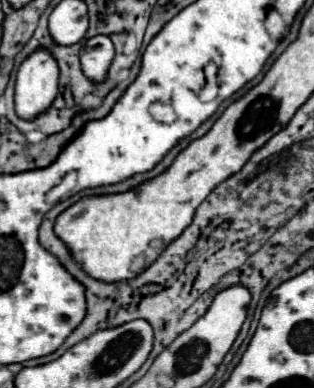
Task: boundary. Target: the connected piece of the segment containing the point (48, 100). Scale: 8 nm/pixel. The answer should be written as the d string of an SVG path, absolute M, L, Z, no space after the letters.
M32 53L16 77L16 113L20 119L34 121L46 113L59 92L59 68L48 53Z

